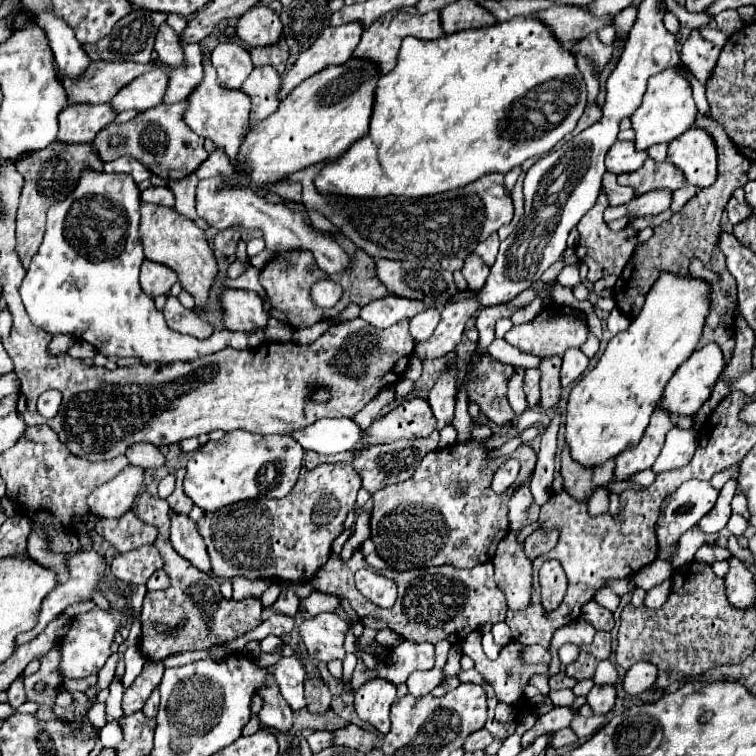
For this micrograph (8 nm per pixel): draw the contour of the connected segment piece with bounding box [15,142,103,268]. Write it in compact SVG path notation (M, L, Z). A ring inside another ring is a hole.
M53 142L45 150L37 150L33 154L25 154L21 162L15 162L17 170L25 178L25 186L21 192L21 202L17 210L17 254L27 268L33 254L39 250L43 236L45 236L45 214L51 204L65 198L77 184L79 172L89 166L93 170L103 170L101 160L95 156L91 144L67 144L67 142Z

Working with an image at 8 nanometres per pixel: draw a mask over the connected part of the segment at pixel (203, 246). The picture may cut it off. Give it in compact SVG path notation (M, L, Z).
M141 202L139 210L141 210L139 234L141 234L145 258L175 270L183 290L195 296L195 304L199 308L205 308L211 284L217 276L217 262L209 248L209 242L205 240L205 232L199 230L193 220L189 220L187 216L181 216L175 208L163 208L163 206Z

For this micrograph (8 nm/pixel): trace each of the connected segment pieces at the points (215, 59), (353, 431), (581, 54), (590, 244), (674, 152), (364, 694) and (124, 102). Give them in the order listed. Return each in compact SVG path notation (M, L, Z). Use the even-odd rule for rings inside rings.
M221 42L211 52L211 62L217 70L219 84L225 88L241 88L253 70L249 50L237 42Z
M323 418L303 430L295 430L291 438L295 438L303 450L339 454L361 444L365 434L367 430L363 430L353 418Z
M589 34L583 40L579 40L577 44L571 46L571 52L577 58L577 66L585 76L585 84L587 84L587 92L589 92L589 102L597 100L599 94L599 72L603 70L603 66L611 60L611 52L613 46L605 46L599 42L597 34Z
M602 189L595 206L577 224L577 230L579 230L577 256L579 256L581 262L585 262L589 266L589 274L587 274L589 282L597 282L599 278L609 276L609 274L619 276L621 270L625 268L625 262L629 262L629 256L637 246L637 232L631 226L627 225L621 232L611 232L607 228L607 224L603 222L603 213L608 206L607 195Z
M693 126L669 144L667 160L683 170L689 184L707 188L717 178L717 146L709 132Z
M371 678L355 692L355 710L361 720L367 720L385 734L389 732L389 706L393 700L395 684L383 678Z
M165 68L151 70L135 78L133 82L129 82L125 88L121 88L121 92L111 100L113 108L117 112L123 112L123 110L143 112L147 108L159 106L165 96L167 82L169 82L169 70Z

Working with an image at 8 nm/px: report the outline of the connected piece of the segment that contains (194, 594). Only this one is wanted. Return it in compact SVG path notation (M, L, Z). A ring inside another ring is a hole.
M141 494L133 508L135 516L143 520L145 524L151 524L159 530L155 538L155 548L159 550L165 566L163 570L169 576L169 588L147 592L143 600L143 612L141 612L141 638L139 638L139 650L145 660L161 662L173 654L179 652L193 652L193 650L205 650L219 642L233 642L235 638L247 634L257 624L261 624L261 600L259 598L245 598L245 600L227 600L219 592L219 582L213 574L205 574L197 570L189 560L181 558L171 542L169 542L169 504L161 498L151 498L149 494ZM187 616L189 622L179 628L179 620ZM157 622L165 622L165 626L173 626L179 630L175 636L169 634L157 634Z

